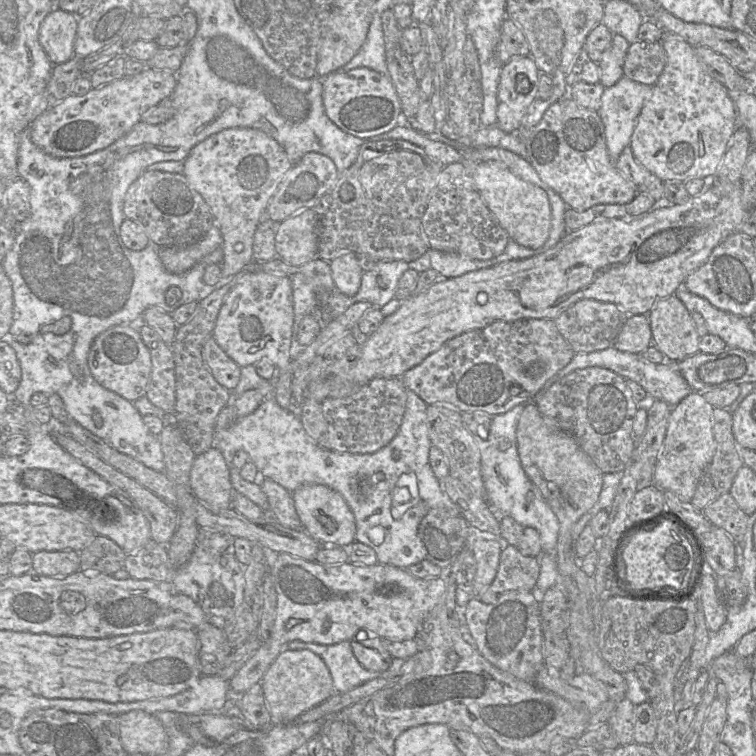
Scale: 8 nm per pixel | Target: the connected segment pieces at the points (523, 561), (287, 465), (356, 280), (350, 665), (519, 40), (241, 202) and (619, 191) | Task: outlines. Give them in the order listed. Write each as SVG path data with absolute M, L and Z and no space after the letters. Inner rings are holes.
M504 544L497 574L480 600L492 604L509 591L531 592L536 587L539 573L538 557L523 555L516 546Z
M254 365L241 367L240 381L232 393L232 398L247 390L260 389L265 399L251 414L240 418L224 430L216 430L215 447L219 449L229 468L233 467L234 454L245 451L258 468L262 478L268 478L293 492L308 484L322 484L335 490L345 499L356 521L355 540L371 547L377 555L378 563L408 569L426 559L425 549L418 537L418 526L424 516L439 504L444 504L448 495L442 490L442 483L434 475L429 464L429 452L432 446L427 427L427 404L412 390L407 390L407 400L402 423L394 438L383 448L373 453L349 453L328 450L317 445L306 433L301 419L288 409L282 408L275 399L275 388L257 373ZM394 450L400 451L398 460L393 458ZM378 525L383 528L383 537L379 544L374 544L369 537L369 530Z
M353 252L343 253L331 260L329 265L337 290L347 296L355 295L360 288L364 272L358 256Z
M294 640L285 649L310 650L320 656L329 669L336 693L348 692L372 679L397 677L406 661L402 658L393 658L391 665L385 671L367 670L354 656L349 641L323 645Z
M508 17L503 20L501 25L497 54L503 64L513 57L530 55L529 43L524 32Z
M248 127L228 128L207 137L192 148L183 164L183 175L208 204L220 229L223 250L221 282L228 281L234 275L249 269L254 262L252 246L255 230L266 217L271 197L293 164L276 140L259 129Z
M568 95L549 106L532 129L517 131L516 135L519 138L524 136L527 161L569 208L584 211L597 204L626 204L638 193L635 185L617 169L608 153L604 125L598 112L580 107Z

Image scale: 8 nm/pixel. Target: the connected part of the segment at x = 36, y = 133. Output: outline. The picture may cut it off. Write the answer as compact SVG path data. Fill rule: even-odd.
M146 66L139 74L92 88L84 95L70 94L37 117L30 125L32 142L55 158L75 158L103 150L142 121L143 114L168 98L177 84L177 73Z

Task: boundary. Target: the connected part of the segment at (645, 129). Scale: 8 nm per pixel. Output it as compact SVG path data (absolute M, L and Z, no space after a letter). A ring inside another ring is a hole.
M669 32L663 33L660 43L666 54L666 64L643 104L629 146L638 163L662 181L683 182L687 179L716 176L738 126L735 103L728 90L699 61L694 47Z

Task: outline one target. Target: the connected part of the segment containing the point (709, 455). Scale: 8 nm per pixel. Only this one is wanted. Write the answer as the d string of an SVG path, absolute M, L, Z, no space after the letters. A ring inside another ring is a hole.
M692 391L671 409L665 439L655 465L653 482L663 491L674 492L683 501L693 498L699 479L715 454L713 409L704 395L696 391Z

